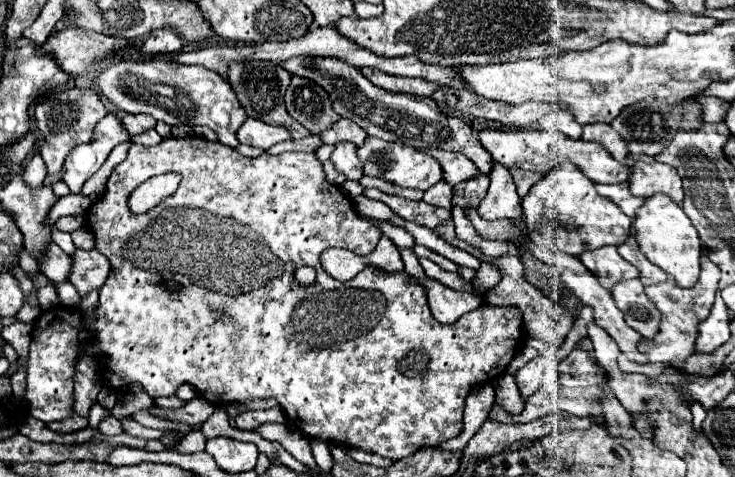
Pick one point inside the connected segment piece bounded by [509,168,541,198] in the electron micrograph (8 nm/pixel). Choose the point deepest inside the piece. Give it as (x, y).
(523, 180)

